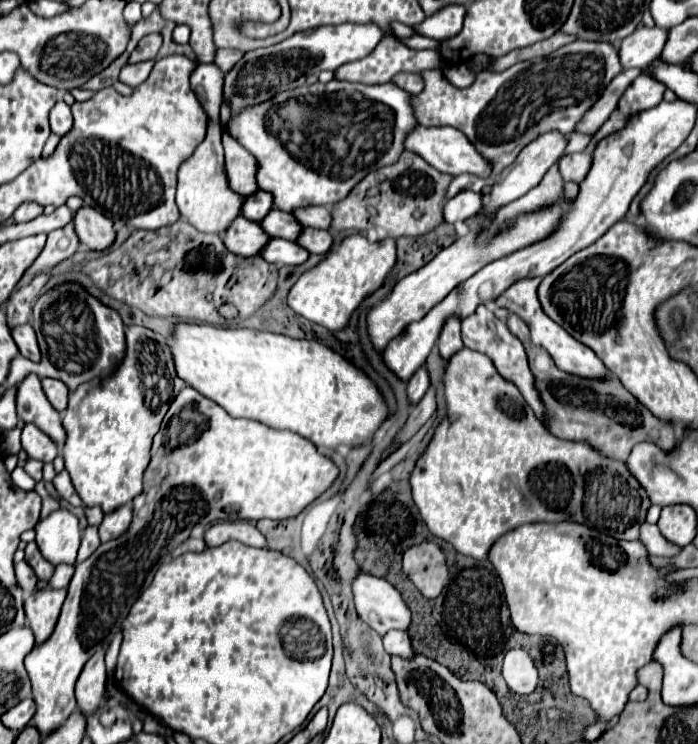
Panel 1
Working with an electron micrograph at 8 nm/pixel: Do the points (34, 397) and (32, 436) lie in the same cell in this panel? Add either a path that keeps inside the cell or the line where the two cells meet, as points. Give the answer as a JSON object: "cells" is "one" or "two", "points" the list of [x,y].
{"cells":"two","points":[[26,424],[32,423],[39,427],[60,448]]}

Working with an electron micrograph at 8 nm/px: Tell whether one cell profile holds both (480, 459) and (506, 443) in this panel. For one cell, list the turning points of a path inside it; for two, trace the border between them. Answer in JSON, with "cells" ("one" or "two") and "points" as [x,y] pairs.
{"cells":"one","points":[[499,457]]}

